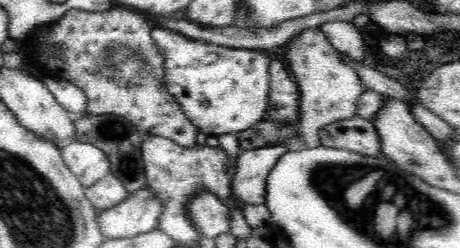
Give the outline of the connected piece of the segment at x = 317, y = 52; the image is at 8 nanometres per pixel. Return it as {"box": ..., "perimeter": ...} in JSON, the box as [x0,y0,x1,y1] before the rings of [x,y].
{"box":[286,27,366,147],"perimeter":[[[319,27],[306,29],[302,31],[300,35],[294,37],[287,44],[288,50],[286,53],[287,68],[293,76],[293,80],[299,89],[299,101],[300,101],[300,117],[299,117],[299,135],[304,137],[307,147],[320,147],[319,131],[328,124],[340,121],[341,119],[350,119],[358,115],[358,98],[365,92],[366,87],[362,84],[358,73],[350,68],[344,60],[338,50],[336,50],[326,35],[321,31]]]}

